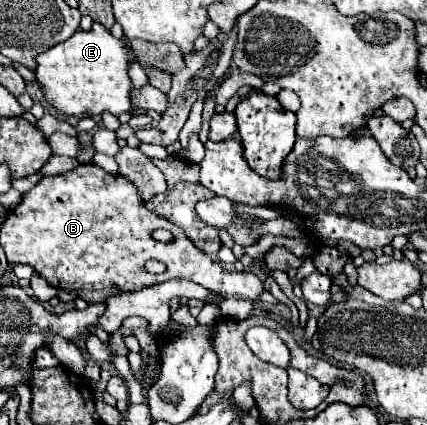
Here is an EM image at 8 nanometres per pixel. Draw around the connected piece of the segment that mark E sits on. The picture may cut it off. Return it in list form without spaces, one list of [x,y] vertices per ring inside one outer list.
[[[99,22],[93,24],[91,32],[75,32],[69,40],[53,46],[51,50],[37,56],[35,78],[41,86],[43,98],[59,112],[67,116],[95,116],[105,110],[119,116],[131,110],[131,80],[127,76],[127,60],[135,60],[131,50],[125,48],[123,40],[111,36]]]

